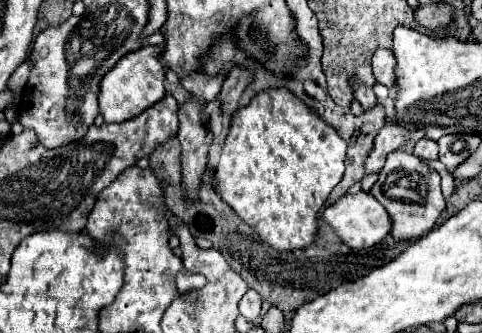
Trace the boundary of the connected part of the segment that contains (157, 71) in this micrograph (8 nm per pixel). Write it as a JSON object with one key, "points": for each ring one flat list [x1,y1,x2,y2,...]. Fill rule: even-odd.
{"points":[[142,46,122,56,116,66,104,74,98,92,98,108,104,122,126,122,164,98,164,64,160,62,160,54,160,46]]}

